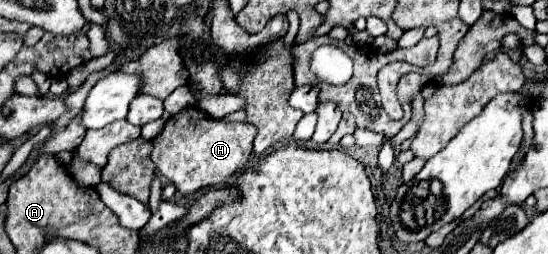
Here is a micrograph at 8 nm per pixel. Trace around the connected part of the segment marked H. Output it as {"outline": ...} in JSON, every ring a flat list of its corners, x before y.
{"outline":[[191,106,171,116,165,122,161,134,153,138,151,160,157,166,159,174,173,182,183,196,189,196,207,186,227,184,239,172,243,172,253,152,255,136,257,128,253,124,217,120,203,112,199,106]]}

